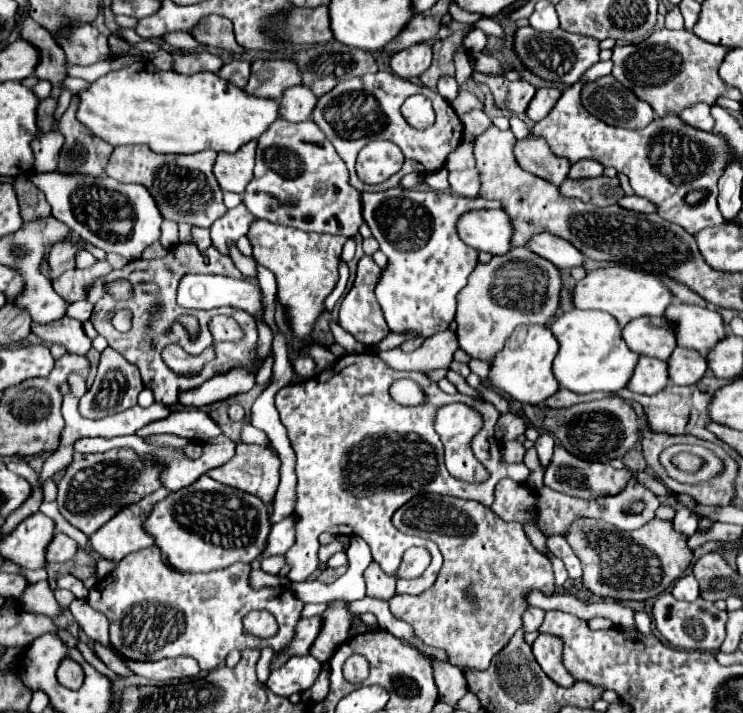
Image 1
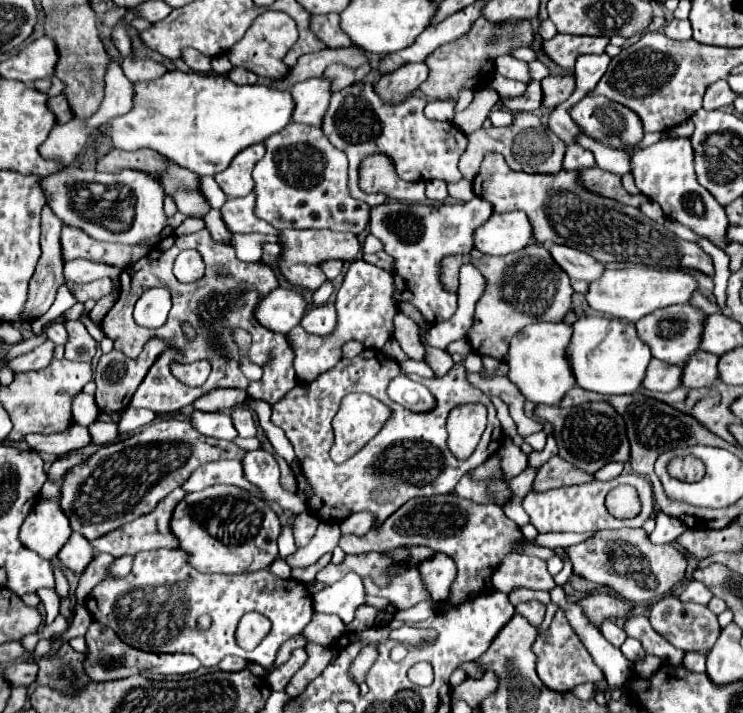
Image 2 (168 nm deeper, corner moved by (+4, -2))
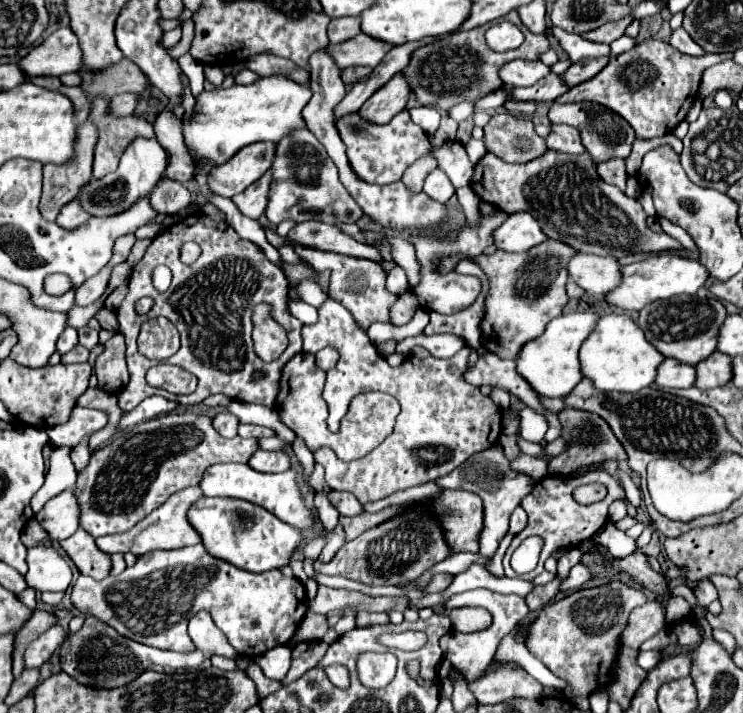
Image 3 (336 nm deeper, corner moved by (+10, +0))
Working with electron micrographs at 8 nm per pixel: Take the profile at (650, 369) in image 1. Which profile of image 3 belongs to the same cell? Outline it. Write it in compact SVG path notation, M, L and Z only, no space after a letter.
M666 359L658 367L656 385L660 387L692 387L696 381L696 369L692 365L678 363L676 359Z

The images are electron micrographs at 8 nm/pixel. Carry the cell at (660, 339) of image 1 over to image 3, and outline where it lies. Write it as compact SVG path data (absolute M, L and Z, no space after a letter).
M714 295L710 297L682 297L682 303L676 299L662 299L646 305L640 311L638 325L644 331L646 339L666 357L674 357L688 365L698 365L716 351L718 331L724 325L726 309Z

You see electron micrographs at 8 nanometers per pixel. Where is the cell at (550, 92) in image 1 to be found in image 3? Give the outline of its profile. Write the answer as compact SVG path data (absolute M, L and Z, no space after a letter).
M610 55L608 57L596 57L596 59L578 61L578 63L570 65L570 69L562 77L568 83L568 87L574 87L574 85L584 83L584 81L592 79L594 75L598 75L608 65L608 61L610 61Z

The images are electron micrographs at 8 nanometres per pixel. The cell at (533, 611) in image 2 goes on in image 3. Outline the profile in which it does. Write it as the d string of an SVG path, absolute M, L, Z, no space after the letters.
M554 577L550 583L546 585L538 585L534 587L528 595L526 595L526 603L528 607L534 611L534 609L542 609L544 605L548 605L552 599L556 599L556 595L560 593L560 577Z

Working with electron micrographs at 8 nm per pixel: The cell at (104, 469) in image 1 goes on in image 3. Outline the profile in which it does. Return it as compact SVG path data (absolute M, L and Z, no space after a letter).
M186 411L186 413L166 413L156 419L144 421L140 425L130 427L128 431L118 433L118 437L92 453L88 467L78 475L76 481L76 497L82 507L80 515L80 527L88 531L92 537L112 535L112 533L124 533L132 529L138 521L142 521L148 513L152 513L156 507L160 507L172 493L198 485L206 473L208 467L216 463L248 463L252 453L258 449L258 439L224 439L216 429L212 427L212 415L204 415L202 411Z

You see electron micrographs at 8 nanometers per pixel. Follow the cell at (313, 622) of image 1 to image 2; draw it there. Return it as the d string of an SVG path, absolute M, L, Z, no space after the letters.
M316 613L312 621L304 629L304 639L306 643L322 643L322 645L332 645L340 635L344 635L346 627L338 615L326 615L326 613Z

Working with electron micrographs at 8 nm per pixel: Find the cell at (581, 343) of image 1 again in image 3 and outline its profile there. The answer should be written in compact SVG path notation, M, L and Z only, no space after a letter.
M604 315L600 317L592 335L584 341L580 361L584 375L590 377L603 393L636 393L654 383L656 369L660 361L664 361L664 355L646 341L642 329L628 315Z

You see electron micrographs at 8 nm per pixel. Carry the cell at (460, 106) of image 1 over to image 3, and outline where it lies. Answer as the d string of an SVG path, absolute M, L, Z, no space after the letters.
M472 117L470 119L466 119L466 121L462 121L460 125L458 125L458 135L456 135L456 141L460 141L462 145L466 145L468 141L470 141L470 137L472 137Z

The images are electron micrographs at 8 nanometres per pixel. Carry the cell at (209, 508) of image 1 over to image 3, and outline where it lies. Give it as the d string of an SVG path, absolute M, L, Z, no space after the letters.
M202 497L196 505L190 507L188 517L194 529L200 533L210 555L252 573L264 573L288 565L294 551L300 549L300 545L306 541L298 529L282 523L266 509L260 509L258 505L242 499Z

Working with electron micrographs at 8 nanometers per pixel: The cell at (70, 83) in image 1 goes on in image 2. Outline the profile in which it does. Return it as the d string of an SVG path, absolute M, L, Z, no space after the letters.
M130 57L124 59L122 69L131 82L156 79L167 72L162 64L143 59L133 61Z

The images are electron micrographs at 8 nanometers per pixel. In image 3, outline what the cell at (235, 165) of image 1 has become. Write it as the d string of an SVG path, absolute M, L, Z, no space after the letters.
M252 143L240 149L236 157L230 157L228 163L220 169L208 173L208 187L220 197L234 197L242 193L248 185L260 179L270 167L276 151L276 143Z

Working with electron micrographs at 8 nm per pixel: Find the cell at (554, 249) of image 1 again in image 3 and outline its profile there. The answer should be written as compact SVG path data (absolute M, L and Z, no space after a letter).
M578 253L572 257L568 271L570 279L592 297L604 297L616 289L616 285L620 285L620 263L616 257Z

